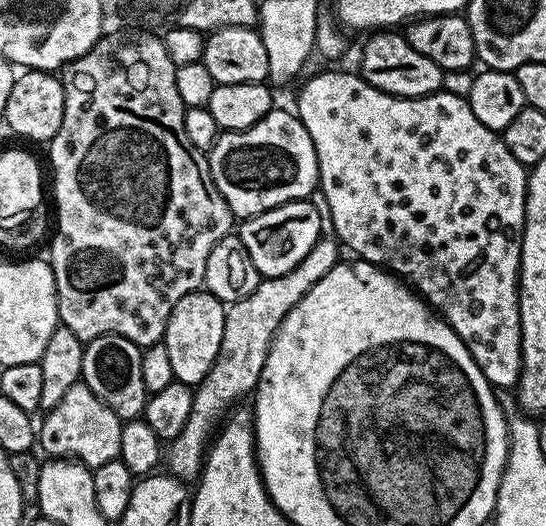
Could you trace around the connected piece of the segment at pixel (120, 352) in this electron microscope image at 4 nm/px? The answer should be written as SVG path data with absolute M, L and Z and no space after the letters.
M99 335L85 342L81 381L91 387L122 422L136 421L145 411L147 394L143 387L141 351L142 346L131 343L131 339L123 339L123 335Z

